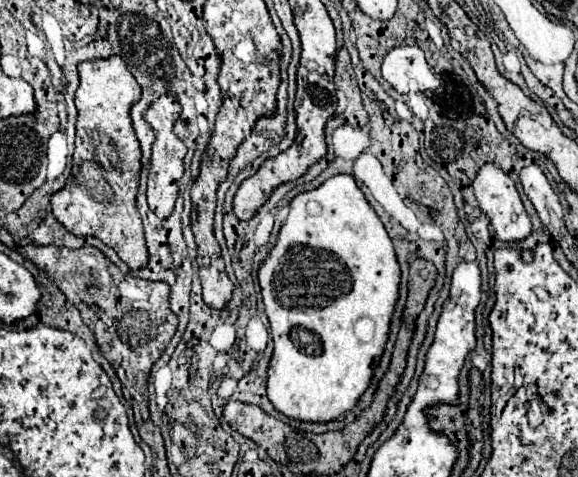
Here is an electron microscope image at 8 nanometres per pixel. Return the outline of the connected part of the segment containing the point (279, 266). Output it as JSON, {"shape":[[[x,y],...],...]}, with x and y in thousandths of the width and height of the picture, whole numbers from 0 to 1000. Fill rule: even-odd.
{"shape":[[[595,363],[578,367],[578,371],[564,375],[550,396],[519,405],[505,417],[498,459],[484,480],[481,505],[478,505],[474,522],[467,526],[467,539],[450,560],[446,589],[453,602],[453,627],[460,639],[460,656],[464,656],[467,690],[471,690],[471,711],[474,711],[474,744],[471,744],[471,757],[464,769],[464,836],[467,836],[467,845],[488,870],[495,870],[502,878],[516,878],[516,883],[567,887],[567,883],[595,878],[595,870],[616,853],[619,836],[630,828],[630,820],[637,816],[637,807],[644,799],[644,786],[651,778],[647,757],[657,753],[664,740],[671,698],[675,698],[675,669],[678,669],[678,656],[685,648],[685,631],[692,618],[692,556],[685,547],[678,505],[675,505],[657,455],[651,451],[644,430],[633,421],[626,396],[619,392],[619,384],[609,367],[595,367]]]}

